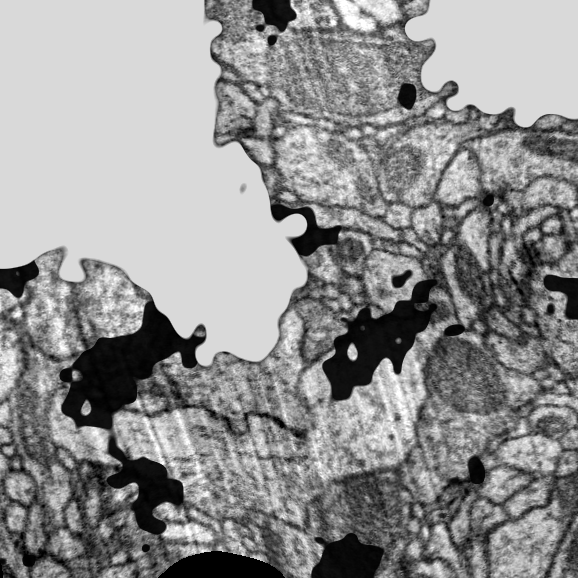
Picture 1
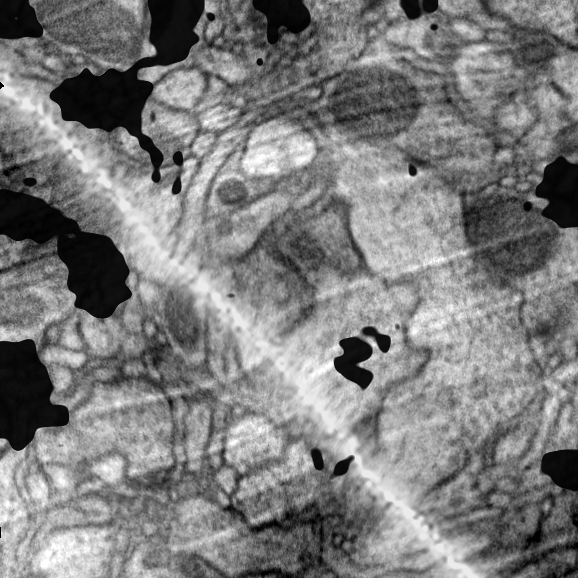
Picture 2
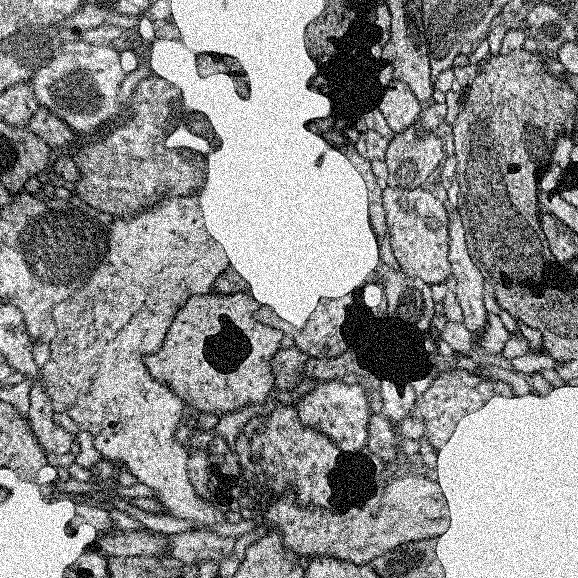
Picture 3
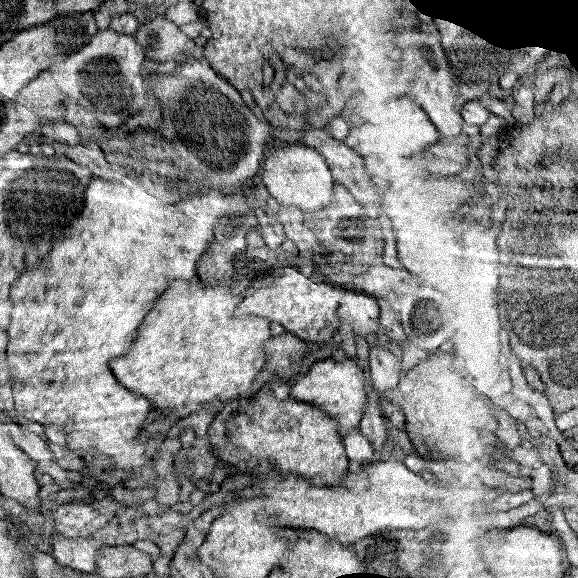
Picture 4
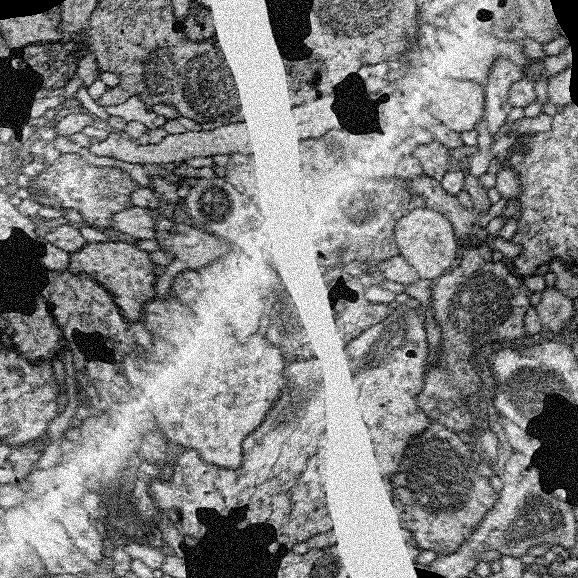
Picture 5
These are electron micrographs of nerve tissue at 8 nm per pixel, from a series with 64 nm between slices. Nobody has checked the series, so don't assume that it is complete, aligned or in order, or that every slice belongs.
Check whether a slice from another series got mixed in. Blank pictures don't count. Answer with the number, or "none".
none

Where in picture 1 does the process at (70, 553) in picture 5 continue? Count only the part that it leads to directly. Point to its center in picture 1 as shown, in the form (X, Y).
(14, 519)

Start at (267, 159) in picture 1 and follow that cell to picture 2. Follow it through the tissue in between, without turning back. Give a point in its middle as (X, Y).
(149, 293)

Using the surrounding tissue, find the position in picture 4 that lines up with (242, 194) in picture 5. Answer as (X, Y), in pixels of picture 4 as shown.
(433, 286)

